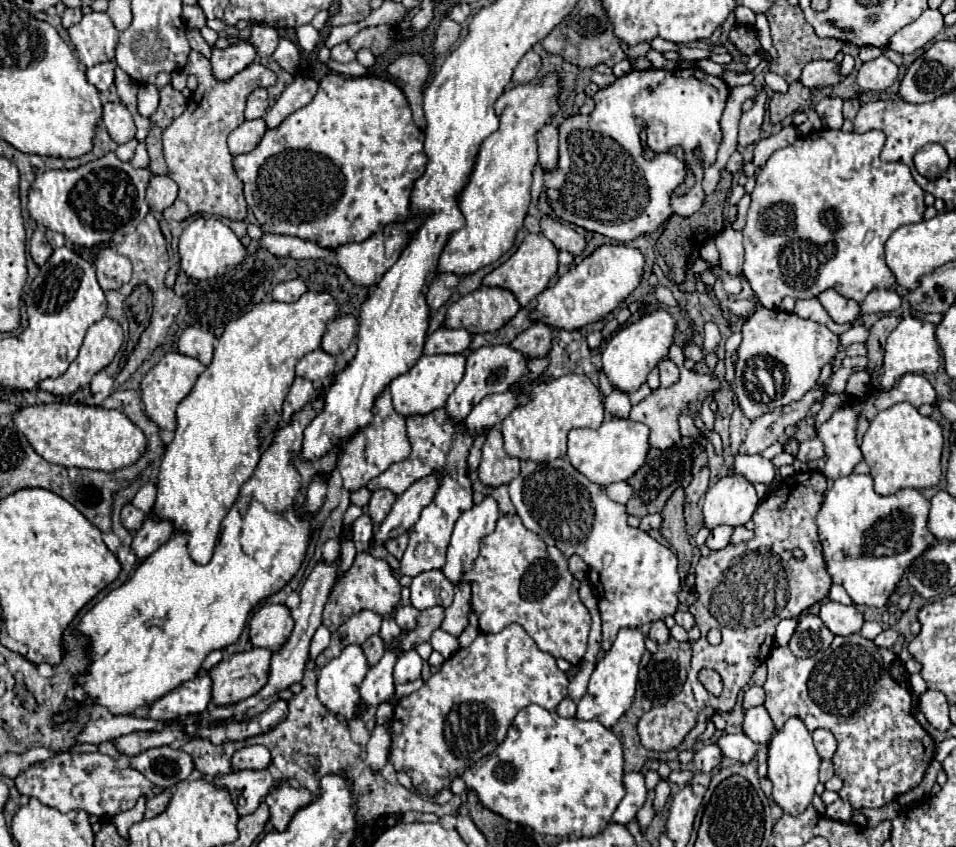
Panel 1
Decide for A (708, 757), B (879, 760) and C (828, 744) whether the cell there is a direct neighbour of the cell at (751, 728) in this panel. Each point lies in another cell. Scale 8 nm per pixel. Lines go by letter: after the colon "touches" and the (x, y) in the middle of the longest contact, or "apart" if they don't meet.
A: apart
B: touches (770, 717)
C: apart

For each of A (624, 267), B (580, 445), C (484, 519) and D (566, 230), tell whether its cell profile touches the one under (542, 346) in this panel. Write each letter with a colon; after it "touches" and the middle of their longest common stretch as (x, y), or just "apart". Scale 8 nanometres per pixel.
A: touches (546, 323)
B: apart
C: apart
D: apart

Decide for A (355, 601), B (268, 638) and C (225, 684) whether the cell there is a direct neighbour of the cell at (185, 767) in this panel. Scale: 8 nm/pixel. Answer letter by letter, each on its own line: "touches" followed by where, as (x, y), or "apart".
A: apart
B: apart
C: apart

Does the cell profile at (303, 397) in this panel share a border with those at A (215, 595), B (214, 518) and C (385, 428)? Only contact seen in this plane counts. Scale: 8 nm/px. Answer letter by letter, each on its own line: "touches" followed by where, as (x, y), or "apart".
A: touches (301, 407)
B: touches (284, 399)
C: apart

